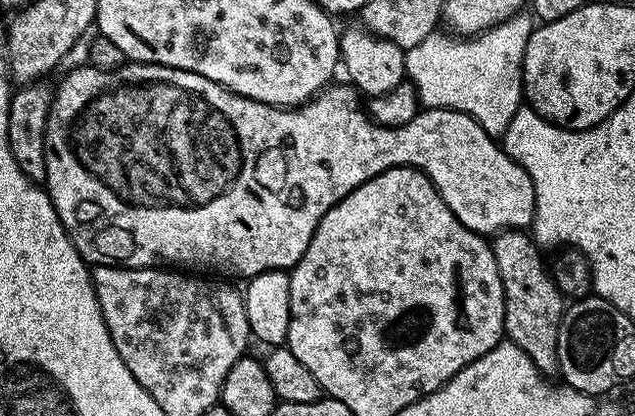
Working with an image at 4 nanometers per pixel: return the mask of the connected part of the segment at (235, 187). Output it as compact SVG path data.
M124 62L120 68L113 70L103 70L101 68L92 68L84 66L84 68L75 68L63 81L60 82L59 88L54 89L51 98L51 111L47 114L47 129L45 130L45 170L47 171L47 179L45 187L49 198L53 202L53 206L57 210L57 218L61 222L61 226L65 226L67 237L74 242L75 249L83 255L83 259L88 265L98 266L100 264L114 264L125 268L154 268L159 265L167 266L187 266L183 264L200 264L203 268L219 268L218 275L223 278L235 278L231 276L243 276L242 278L250 278L261 274L262 272L281 272L294 268L300 258L305 254L305 250L309 246L309 242L313 238L313 234L317 230L317 226L321 222L321 218L325 218L325 214L331 209L334 204L341 202L341 198L345 198L357 186L361 186L369 178L373 178L377 174L381 174L390 168L418 168L420 172L427 175L433 182L435 189L441 194L441 198L445 202L445 206L449 206L449 210L453 210L453 214L457 214L459 221L466 228L478 232L480 234L494 234L500 230L508 228L526 229L528 225L535 219L535 191L533 190L533 182L529 178L529 174L520 164L513 162L513 158L509 158L509 154L503 151L502 147L497 143L496 137L493 137L486 132L477 120L474 120L469 114L458 112L452 108L423 108L409 122L405 122L405 126L381 126L376 120L371 119L367 115L364 105L361 103L361 96L358 91L350 83L342 82L332 83L330 86L323 89L317 95L312 96L306 104L292 106L290 108L276 108L274 104L266 104L265 102L257 102L248 96L237 94L233 90L229 90L225 86L221 86L217 82L213 82L209 78L205 78L201 74L193 74L189 70L181 70L180 68L170 68L169 66L161 66L160 64L141 64L138 62Z

